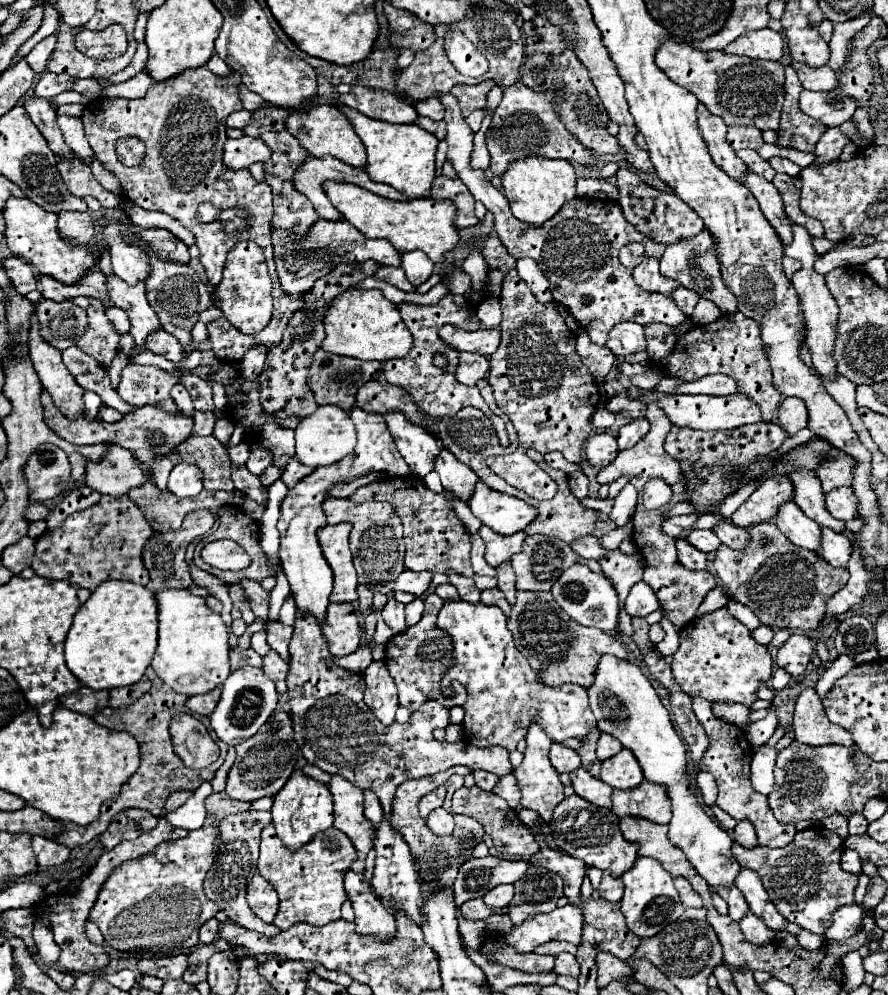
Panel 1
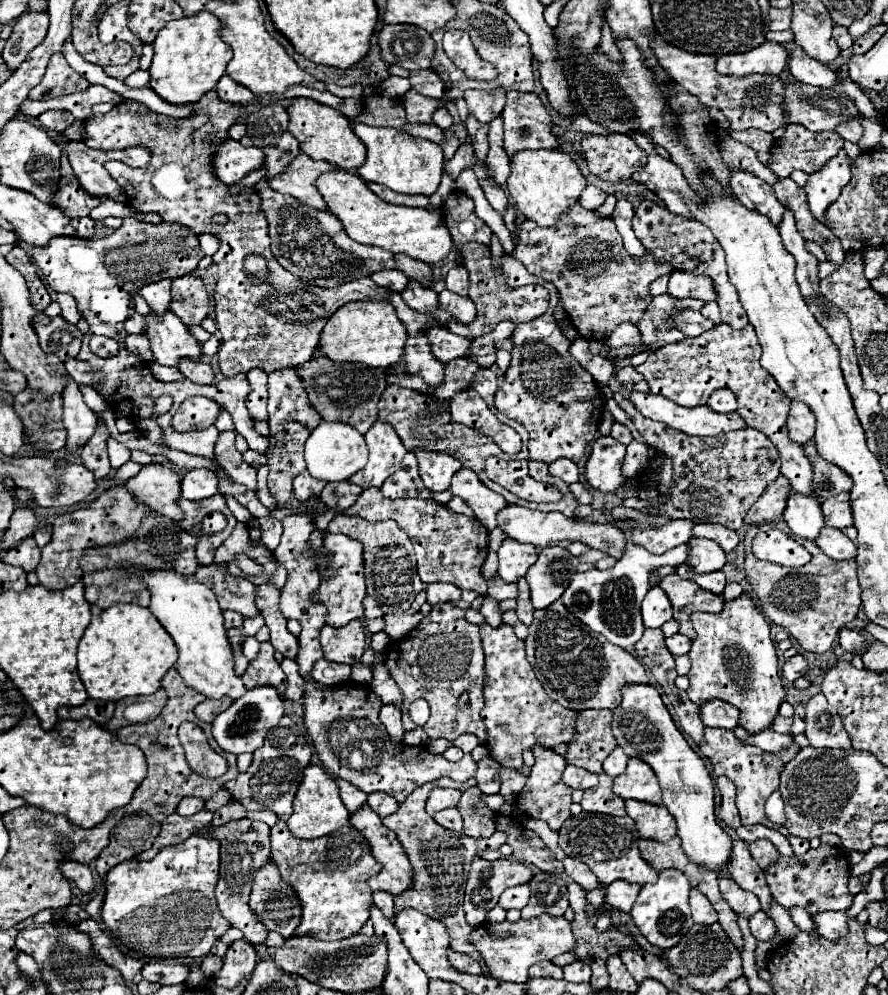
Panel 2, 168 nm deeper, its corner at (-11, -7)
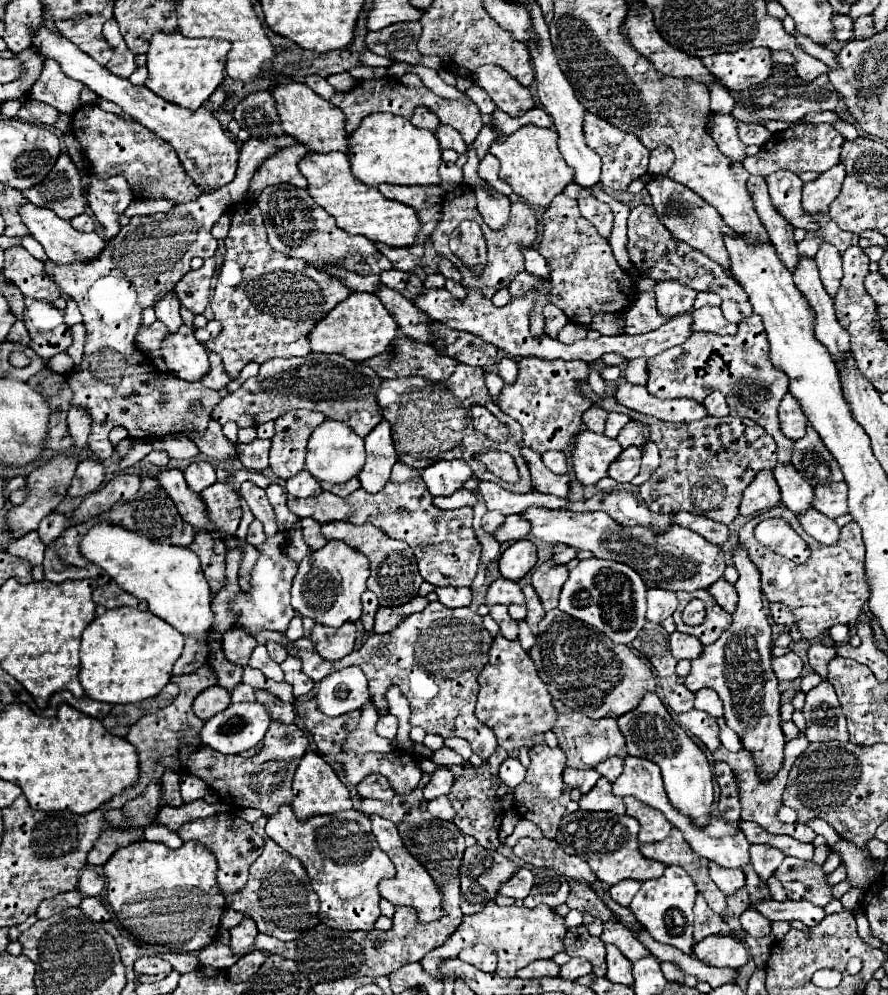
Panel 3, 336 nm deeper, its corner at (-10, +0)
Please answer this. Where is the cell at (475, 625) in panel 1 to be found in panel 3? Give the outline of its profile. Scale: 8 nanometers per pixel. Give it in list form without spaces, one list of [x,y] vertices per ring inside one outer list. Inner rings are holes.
[[[498,633],[490,645],[488,657],[488,663],[478,677],[480,693],[476,703],[476,717],[494,731],[498,745],[508,751],[508,757],[518,757],[520,747],[534,747],[544,743],[544,733],[554,729],[558,713],[552,705],[552,697],[548,695],[546,685],[540,681],[534,663],[518,639],[510,641]]]

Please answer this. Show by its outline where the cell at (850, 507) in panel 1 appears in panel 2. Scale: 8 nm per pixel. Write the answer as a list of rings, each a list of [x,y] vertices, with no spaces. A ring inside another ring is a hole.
[[[841,492],[833,498],[823,500],[823,516],[825,516],[825,526],[831,528],[847,528],[853,526],[853,512],[849,504],[849,492]]]

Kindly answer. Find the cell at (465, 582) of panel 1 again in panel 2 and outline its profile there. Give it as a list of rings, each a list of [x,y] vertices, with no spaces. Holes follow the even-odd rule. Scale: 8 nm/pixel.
[[[485,596],[485,600],[483,600],[481,614],[485,616],[485,620],[487,620],[489,626],[499,626],[499,624],[503,624],[503,618],[501,618],[503,612],[501,612],[497,600],[491,600],[489,596]]]

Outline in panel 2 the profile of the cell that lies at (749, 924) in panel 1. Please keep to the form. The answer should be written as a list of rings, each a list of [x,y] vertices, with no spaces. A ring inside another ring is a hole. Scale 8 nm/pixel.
[[[759,910],[753,916],[749,916],[749,928],[751,928],[751,934],[757,940],[765,940],[765,942],[769,942],[777,934],[773,920],[763,910]]]

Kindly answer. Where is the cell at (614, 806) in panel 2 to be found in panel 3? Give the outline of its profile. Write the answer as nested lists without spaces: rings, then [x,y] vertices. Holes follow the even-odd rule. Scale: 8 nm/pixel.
[[[600,777],[598,783],[582,795],[582,799],[578,801],[580,803],[580,809],[584,811],[614,811],[618,815],[624,815],[624,801],[622,797],[616,797],[612,795],[612,783],[606,779],[606,777]]]

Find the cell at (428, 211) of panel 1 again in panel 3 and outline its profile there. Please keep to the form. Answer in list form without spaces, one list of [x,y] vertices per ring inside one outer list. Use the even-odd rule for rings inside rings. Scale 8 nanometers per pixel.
[[[310,151],[298,167],[300,173],[308,179],[308,193],[312,195],[312,199],[322,205],[336,219],[336,225],[346,233],[358,233],[374,243],[386,243],[392,247],[410,247],[416,243],[422,229],[418,213],[400,201],[382,197],[376,187],[368,187],[358,181],[350,173],[350,161],[346,153],[334,151],[324,155]]]

